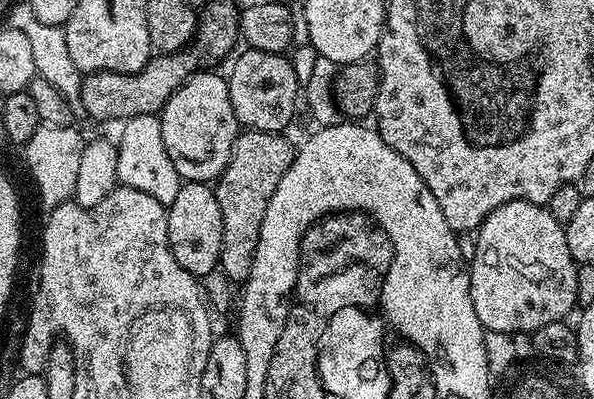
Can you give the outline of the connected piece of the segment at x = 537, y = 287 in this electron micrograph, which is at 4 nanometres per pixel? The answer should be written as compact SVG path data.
M512 201L511 203L503 203L503 207L499 207L495 211L491 211L491 215L487 215L487 219L482 223L480 229L476 230L477 246L473 249L473 261L468 262L469 270L469 286L471 287L471 303L475 307L475 315L479 315L481 324L488 331L499 331L500 333L508 333L510 335L518 335L517 333L525 333L532 335L539 327L543 327L547 323L555 323L556 321L565 321L568 313L575 309L577 305L577 267L578 262L573 260L571 251L567 251L567 239L565 238L565 227L560 221L556 221L549 213L548 208L543 205L536 205L530 201Z

